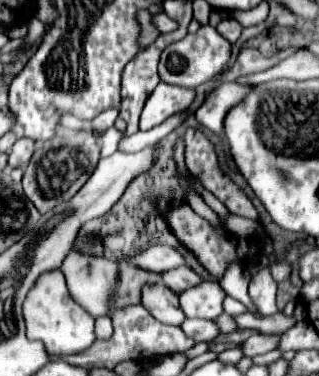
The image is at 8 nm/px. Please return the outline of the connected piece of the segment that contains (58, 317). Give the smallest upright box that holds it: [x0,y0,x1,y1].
[23,270,95,354]

